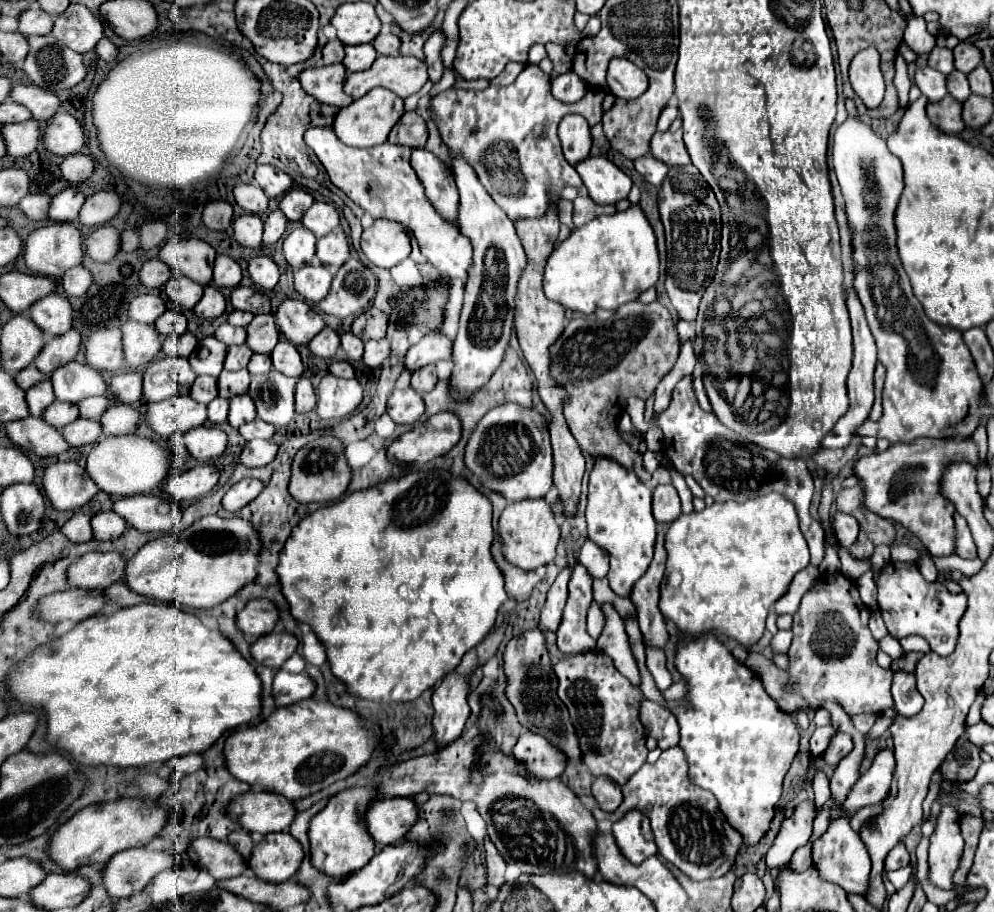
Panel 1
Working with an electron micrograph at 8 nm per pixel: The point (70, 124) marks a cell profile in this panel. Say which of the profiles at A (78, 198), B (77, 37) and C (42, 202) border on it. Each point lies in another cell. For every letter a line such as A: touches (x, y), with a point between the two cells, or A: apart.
A: apart
B: apart
C: apart

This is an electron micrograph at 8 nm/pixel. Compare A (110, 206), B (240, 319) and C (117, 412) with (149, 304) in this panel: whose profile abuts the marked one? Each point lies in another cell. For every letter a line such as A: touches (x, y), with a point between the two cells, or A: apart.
A: apart
B: apart
C: apart

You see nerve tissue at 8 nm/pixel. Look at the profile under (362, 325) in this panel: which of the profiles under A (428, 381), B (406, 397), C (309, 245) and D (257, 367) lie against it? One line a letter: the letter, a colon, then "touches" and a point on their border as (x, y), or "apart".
A: apart
B: apart
C: apart
D: apart

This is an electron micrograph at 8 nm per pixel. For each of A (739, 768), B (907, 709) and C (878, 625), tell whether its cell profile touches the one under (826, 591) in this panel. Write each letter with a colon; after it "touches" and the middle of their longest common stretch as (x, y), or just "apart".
A: touches (765, 690)
B: touches (891, 691)
C: touches (869, 628)

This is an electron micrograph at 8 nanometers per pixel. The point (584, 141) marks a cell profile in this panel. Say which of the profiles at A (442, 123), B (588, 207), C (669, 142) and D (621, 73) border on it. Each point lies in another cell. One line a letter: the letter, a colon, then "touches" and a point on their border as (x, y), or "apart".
A: touches (559, 137)
B: apart
C: apart
D: apart

